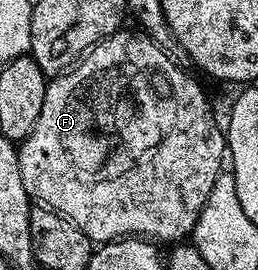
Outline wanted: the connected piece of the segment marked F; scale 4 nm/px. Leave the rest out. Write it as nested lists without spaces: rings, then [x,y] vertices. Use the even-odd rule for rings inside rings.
[[[119,30],[106,40],[100,40],[94,48],[72,70],[52,77],[46,83],[43,110],[39,110],[39,122],[31,130],[26,140],[20,141],[19,171],[23,174],[23,186],[27,189],[30,201],[51,208],[60,216],[66,216],[71,223],[79,226],[83,234],[94,242],[112,242],[122,238],[152,238],[154,241],[169,240],[181,242],[192,233],[200,212],[211,194],[213,183],[222,175],[221,159],[227,156],[227,136],[213,117],[213,108],[205,97],[205,92],[177,65],[178,61],[166,54],[149,36],[140,31]]]

